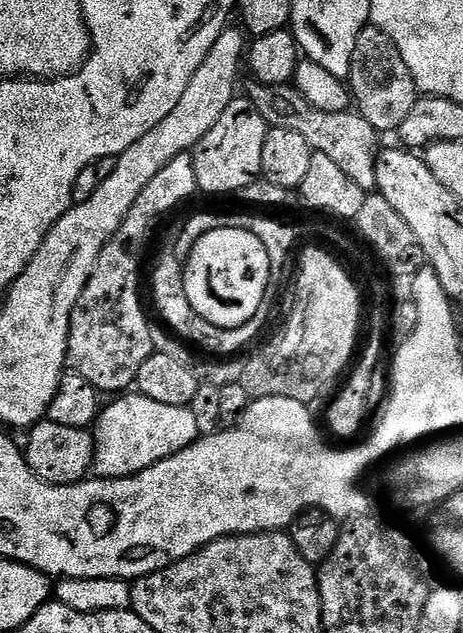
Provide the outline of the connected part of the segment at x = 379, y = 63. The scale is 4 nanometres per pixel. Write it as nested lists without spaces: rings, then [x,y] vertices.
[[[372,24],[361,30],[359,40],[355,40],[347,85],[356,113],[378,132],[397,131],[399,124],[407,120],[411,108],[415,108],[419,97],[415,80],[407,64],[403,64],[403,56],[399,56],[399,48],[391,44],[391,36],[387,36],[378,26]]]

